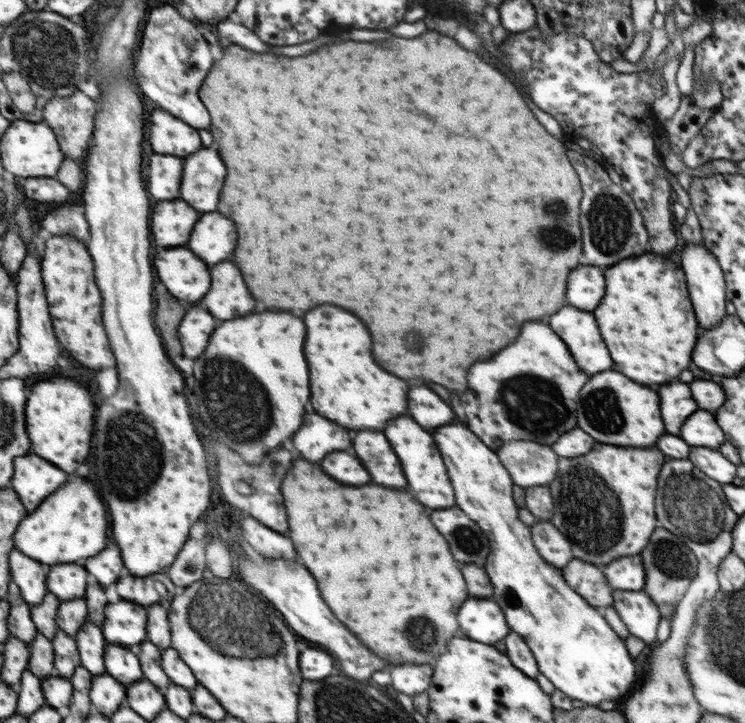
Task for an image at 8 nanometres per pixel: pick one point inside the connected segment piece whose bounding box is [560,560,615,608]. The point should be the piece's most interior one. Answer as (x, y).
(585, 578)

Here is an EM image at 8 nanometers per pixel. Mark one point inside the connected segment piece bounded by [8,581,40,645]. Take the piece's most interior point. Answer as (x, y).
(22, 624)

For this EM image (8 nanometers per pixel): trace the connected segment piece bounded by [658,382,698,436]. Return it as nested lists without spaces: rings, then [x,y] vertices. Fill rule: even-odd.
[[[674,382],[662,386],[658,392],[662,392],[662,416],[666,416],[666,424],[670,424],[670,434],[678,436],[684,420],[698,410],[690,386]]]

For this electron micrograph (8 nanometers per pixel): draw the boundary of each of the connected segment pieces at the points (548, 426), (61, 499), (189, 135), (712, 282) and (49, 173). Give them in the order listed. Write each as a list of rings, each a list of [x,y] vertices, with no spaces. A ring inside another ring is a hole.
[[[526,322],[522,336],[518,336],[510,348],[504,348],[504,352],[498,352],[470,368],[470,392],[458,392],[454,400],[458,400],[458,416],[466,420],[466,425],[490,448],[500,448],[510,440],[532,440],[538,444],[553,445],[564,432],[576,426],[576,396],[589,378],[590,374],[582,373],[581,366],[574,361],[569,345],[564,344],[550,326]]]
[[[74,478],[66,488],[50,495],[38,511],[30,512],[15,536],[17,547],[28,556],[42,561],[50,569],[56,565],[78,562],[98,556],[108,546],[110,518],[108,506],[94,482],[86,478]]]
[[[156,110],[152,114],[150,142],[156,152],[174,156],[190,156],[204,148],[200,130],[192,128],[188,122],[180,120],[174,113]]]
[[[686,243],[680,254],[680,264],[686,268],[686,280],[690,280],[690,292],[694,292],[694,308],[698,308],[698,320],[702,320],[702,328],[712,328],[721,322],[726,316],[726,284],[724,284],[724,273],[718,265],[717,258],[706,248],[704,244]]]
[[[15,120],[1,142],[1,157],[5,168],[24,178],[57,178],[67,159],[58,133],[46,122]]]

